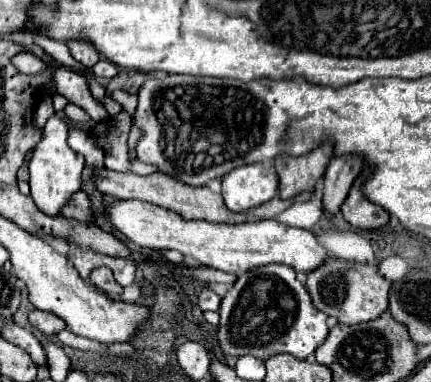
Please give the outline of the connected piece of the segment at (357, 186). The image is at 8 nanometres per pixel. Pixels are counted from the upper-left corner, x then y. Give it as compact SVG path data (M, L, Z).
M369 169L361 171L361 175L353 183L353 187L351 187L345 203L341 205L341 213L343 213L345 221L351 223L357 229L377 229L377 227L387 225L387 221L389 221L389 213L383 207L371 203L363 195L361 187L363 187L363 181L367 177L369 177Z

